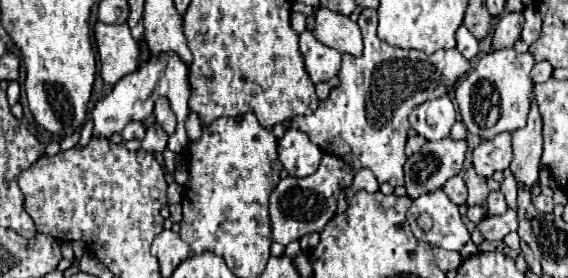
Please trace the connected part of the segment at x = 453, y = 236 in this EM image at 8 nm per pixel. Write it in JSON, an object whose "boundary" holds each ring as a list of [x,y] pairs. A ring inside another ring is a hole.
{"boundary":[[[442,190],[426,192],[418,198],[412,200],[412,206],[408,208],[406,214],[412,232],[418,240],[426,240],[430,246],[446,248],[446,250],[456,250],[460,252],[464,244],[470,240],[470,232],[460,220],[458,206],[448,200],[448,196]],[[420,214],[428,214],[432,218],[432,228],[424,232],[418,224],[416,218]]]}

